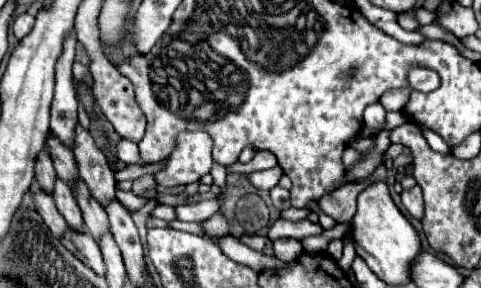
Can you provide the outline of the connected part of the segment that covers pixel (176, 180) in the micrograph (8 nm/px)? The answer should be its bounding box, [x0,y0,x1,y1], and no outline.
[154,131,212,187]

